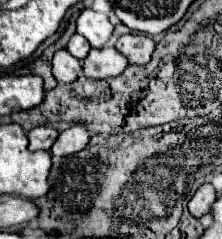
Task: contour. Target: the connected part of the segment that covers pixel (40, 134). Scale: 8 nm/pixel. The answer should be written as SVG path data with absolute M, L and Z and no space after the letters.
M47 126L33 128L27 134L27 138L29 138L29 150L31 152L35 152L35 150L49 150L57 136L59 136L59 132L55 128L47 128Z

